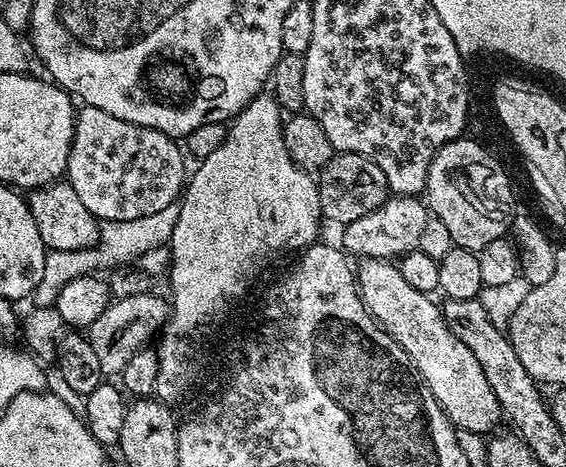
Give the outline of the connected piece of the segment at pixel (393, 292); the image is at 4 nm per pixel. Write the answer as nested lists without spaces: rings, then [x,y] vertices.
[[[367,258],[360,265],[355,270],[355,281],[369,315],[407,352],[418,378],[435,396],[450,422],[457,430],[492,435],[503,422],[501,405],[495,400],[495,392],[491,392],[491,384],[487,384],[487,376],[483,376],[483,368],[479,368],[479,360],[475,360],[467,344],[447,328],[441,306],[433,303],[430,295],[415,292],[415,288],[399,276],[399,268],[392,261]]]

